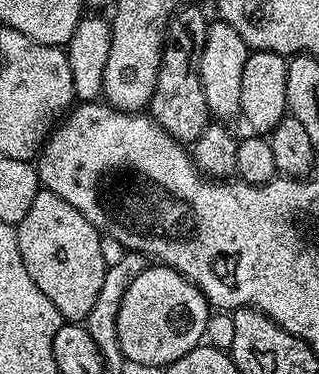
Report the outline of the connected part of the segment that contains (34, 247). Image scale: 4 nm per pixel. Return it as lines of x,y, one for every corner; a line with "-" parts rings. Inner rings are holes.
45,190
36,194
32,206
28,206
28,214
24,214
16,227
20,258
24,258
32,282
48,294
48,302
60,310
63,321
85,321
100,295
107,269
104,254
100,254
102,236
98,229
76,210
76,206

